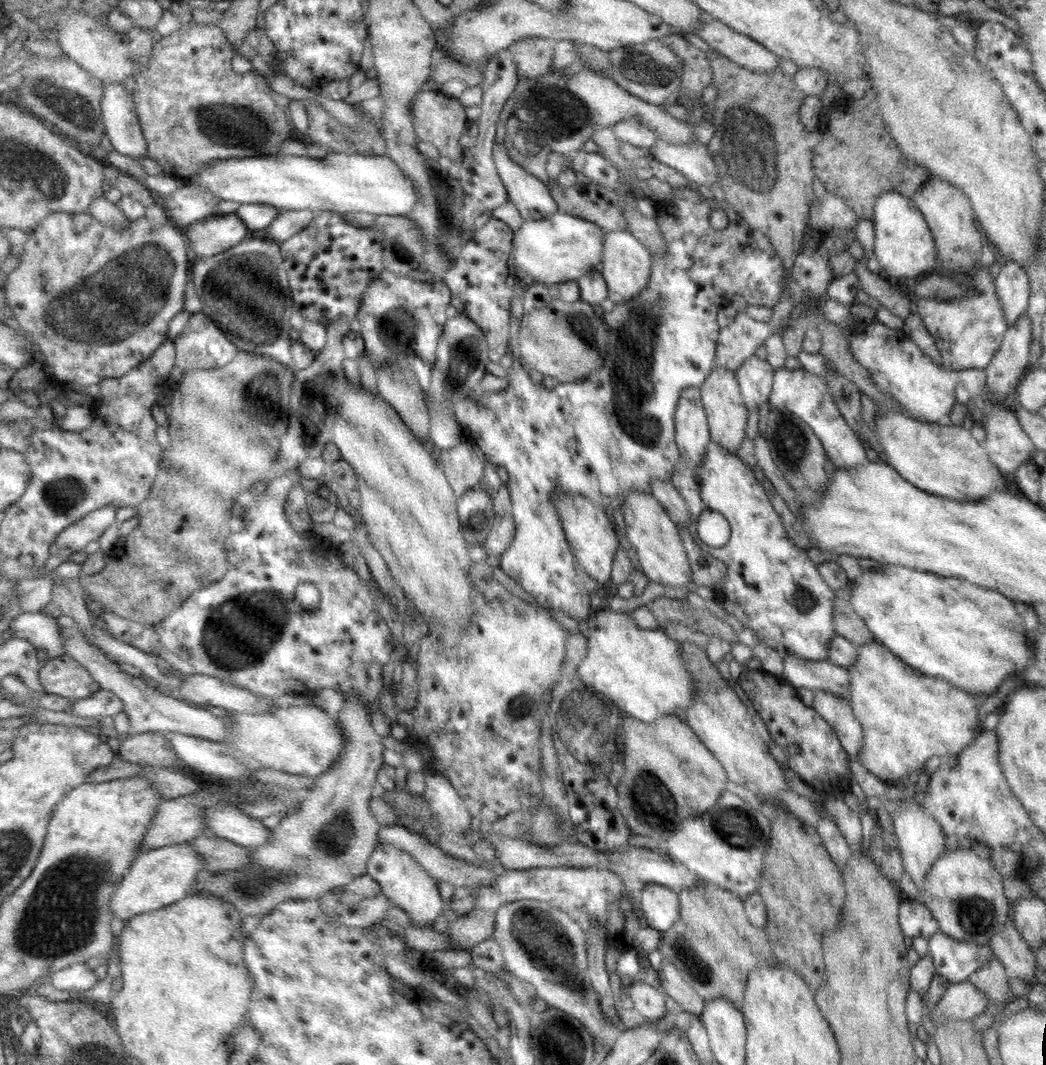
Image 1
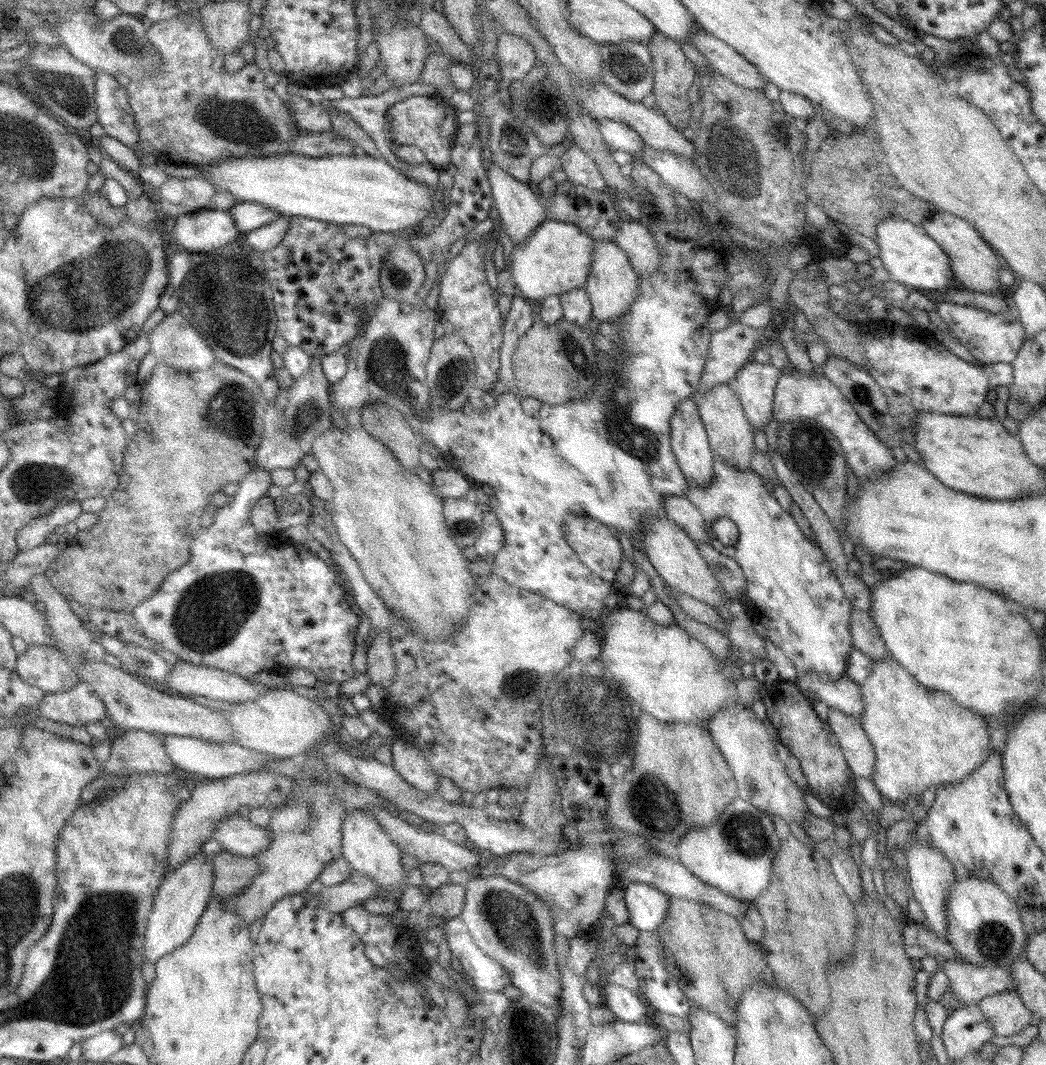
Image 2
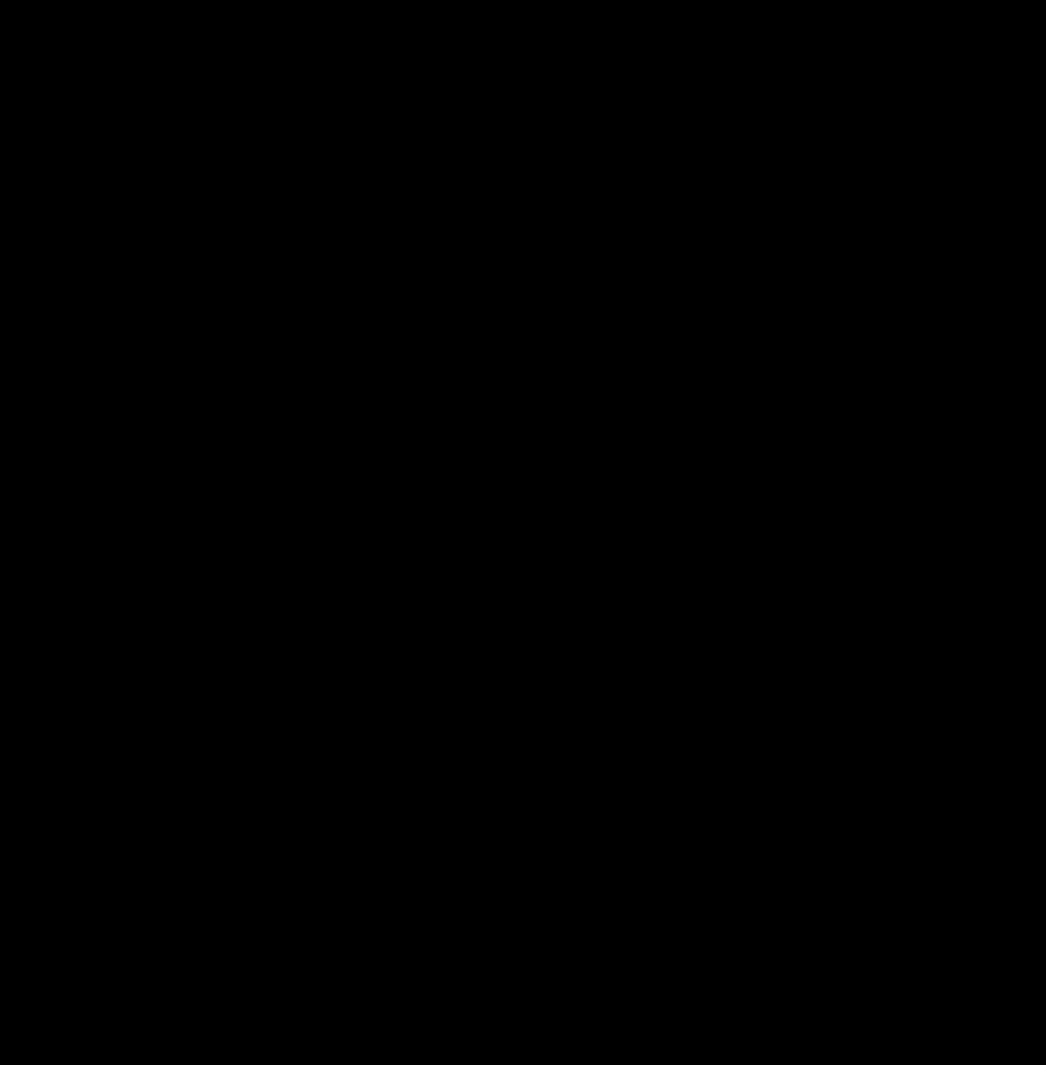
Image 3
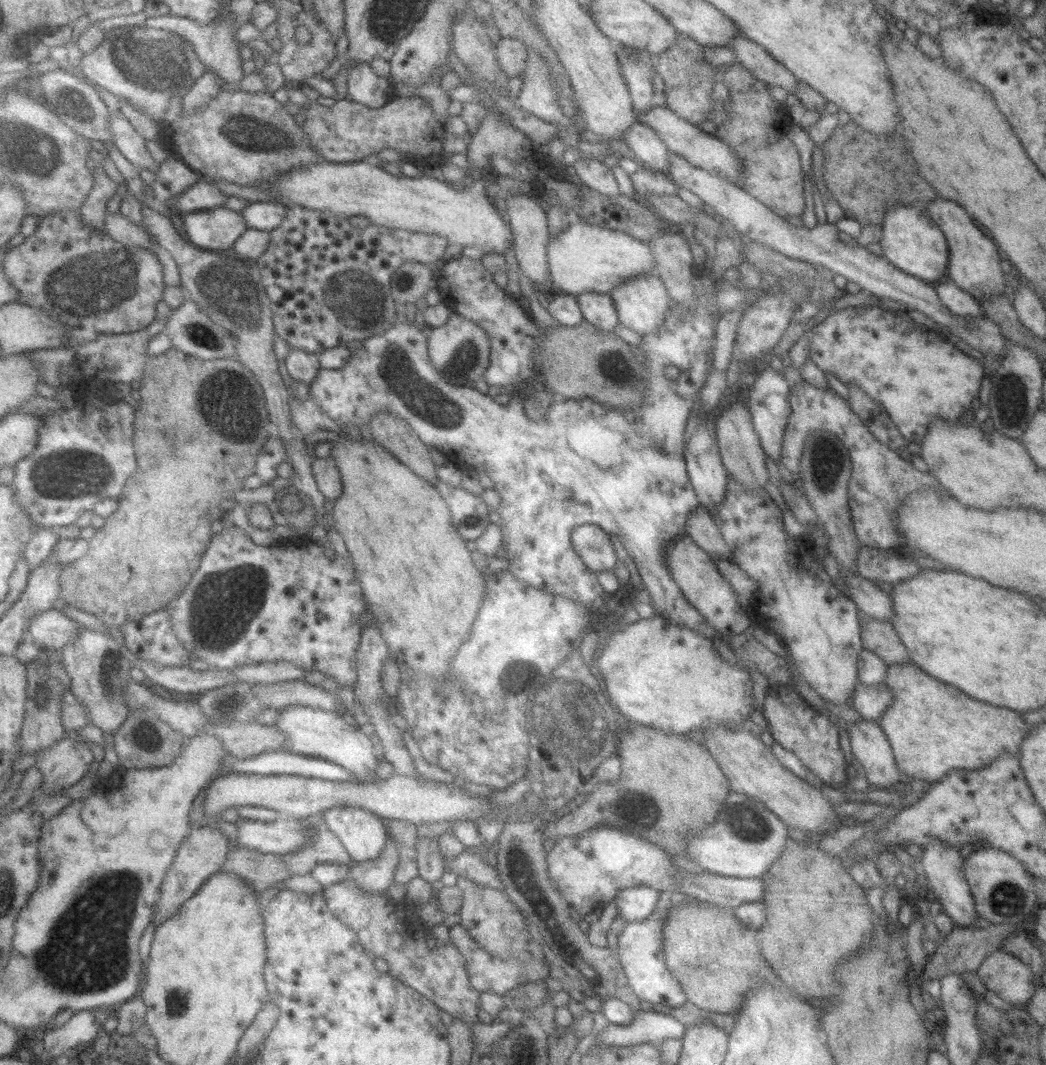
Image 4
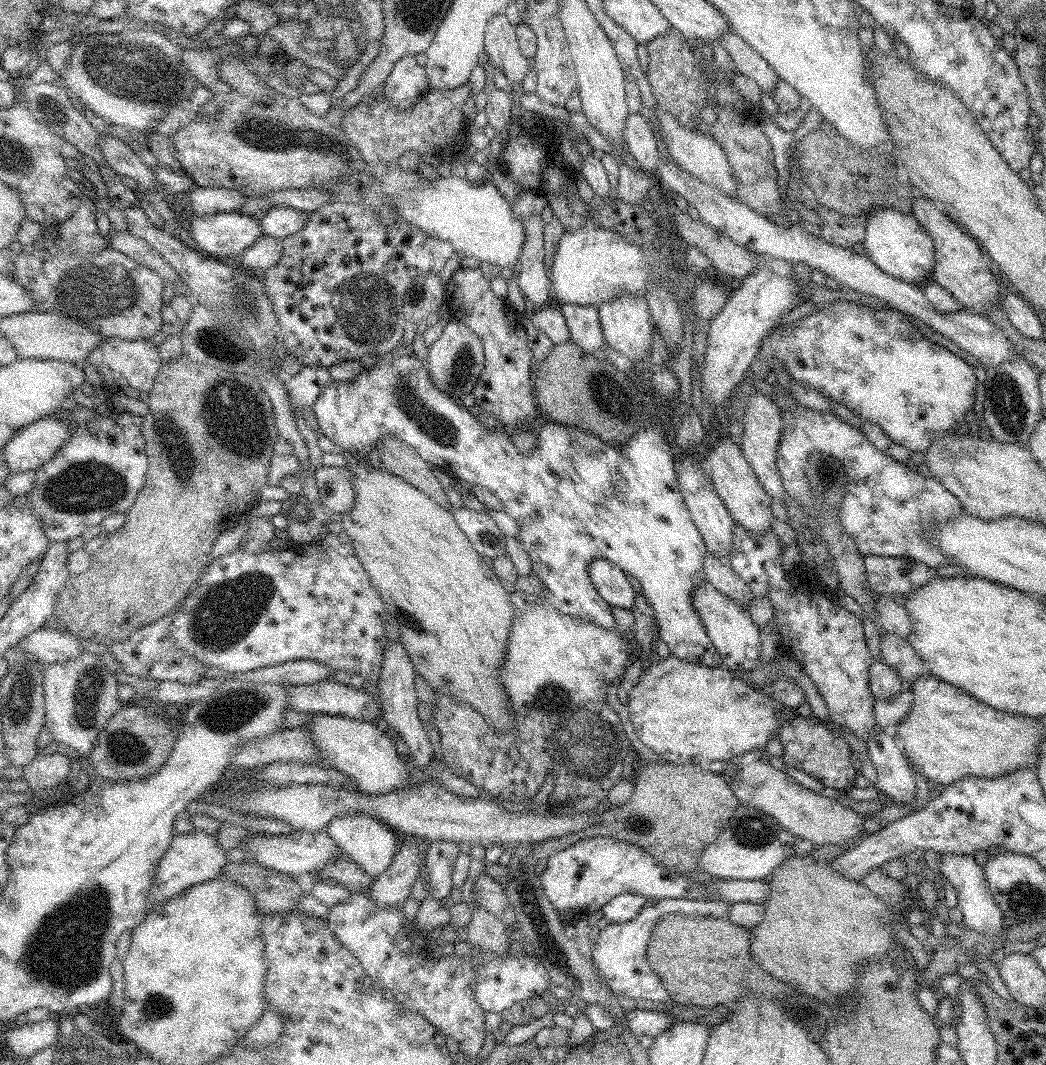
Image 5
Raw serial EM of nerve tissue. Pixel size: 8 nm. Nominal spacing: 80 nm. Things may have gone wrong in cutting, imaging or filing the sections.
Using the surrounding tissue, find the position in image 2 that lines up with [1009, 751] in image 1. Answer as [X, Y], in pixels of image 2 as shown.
[1013, 774]

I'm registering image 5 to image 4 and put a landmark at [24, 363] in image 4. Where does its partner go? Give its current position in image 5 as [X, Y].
[38, 373]

